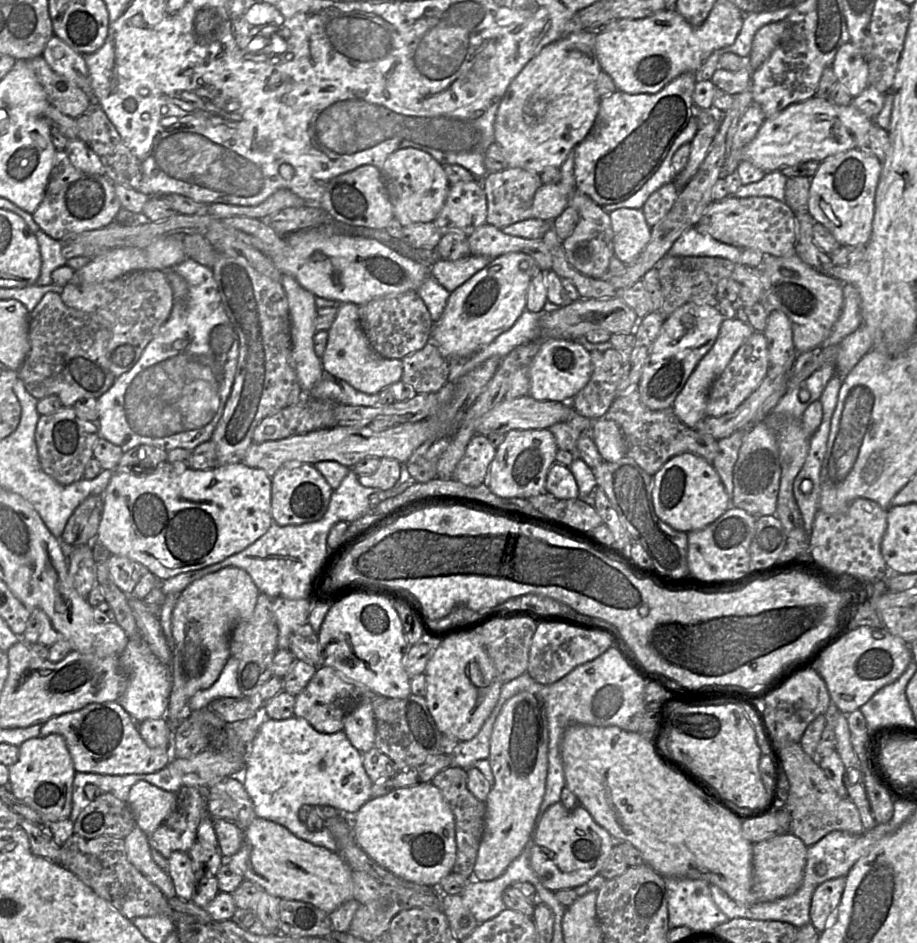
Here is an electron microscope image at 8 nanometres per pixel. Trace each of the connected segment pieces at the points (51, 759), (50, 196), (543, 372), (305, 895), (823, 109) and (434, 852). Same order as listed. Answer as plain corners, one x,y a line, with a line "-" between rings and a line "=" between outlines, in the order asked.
53,733
24,741
16,763
9,766
9,789
18,799
52,821
68,819
72,810
76,770
64,737
=
56,150
44,198
31,215
42,231
59,241
71,239
88,231
101,229
114,222
121,210
121,203
115,193
115,183
106,175
89,174
78,170
71,164
65,150
=
546,338
529,367
529,395
537,401
570,402
583,389
592,374
592,362
588,352
572,339
=
261,817
243,829
241,848
226,861
268,894
310,903
327,914
353,899
352,869
339,852
299,839
282,825
=
814,96
767,118
756,137
745,147
743,161
749,161
765,173
808,161
821,162
829,156
857,148
873,125
874,119
865,116
851,103
838,106
828,99
=
431,782
421,783
418,785
407,786
403,788
394,788
392,791
386,795
370,798
353,816
353,832
355,836
356,843
360,848
378,865
386,868
394,875
411,881
417,884
424,884
427,886
439,886
440,881
449,873
452,872
456,860
456,834
455,834
455,818
452,810
443,797
441,791
434,786

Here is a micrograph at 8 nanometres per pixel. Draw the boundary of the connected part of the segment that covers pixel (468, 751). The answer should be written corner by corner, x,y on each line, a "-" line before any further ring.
503,706
494,707
484,722
480,731
469,741
459,742
451,754
451,766
464,769
473,767
481,759
488,759
490,755
490,739
493,726

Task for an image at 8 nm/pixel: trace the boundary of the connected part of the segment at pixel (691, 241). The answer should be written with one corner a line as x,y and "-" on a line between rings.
692,227
673,243
666,256
718,257
739,263
742,250
721,243

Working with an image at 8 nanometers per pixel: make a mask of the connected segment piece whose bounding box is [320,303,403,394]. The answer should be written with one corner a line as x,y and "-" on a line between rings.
343,303
338,308
337,317
328,331
328,342
321,363
325,372
348,382
355,389
366,394
378,394
386,387
401,381
403,362
379,356
371,347
359,323
359,306

